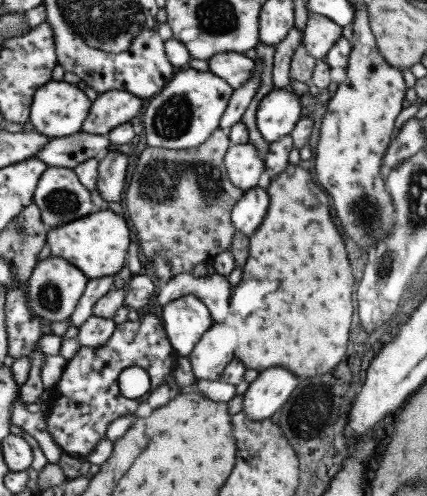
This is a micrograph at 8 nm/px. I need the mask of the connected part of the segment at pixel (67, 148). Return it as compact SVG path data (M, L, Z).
M81 133L50 140L34 157L47 162L50 167L76 169L79 164L92 158L102 157L108 152L111 141L106 135Z

